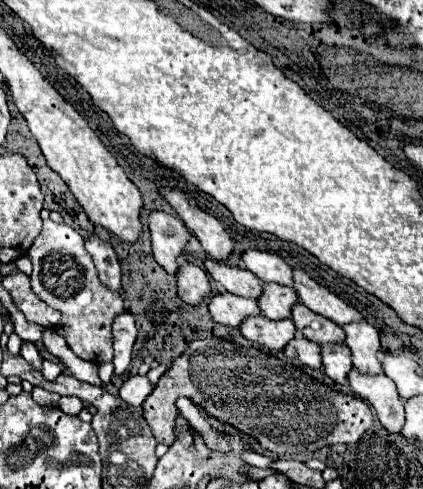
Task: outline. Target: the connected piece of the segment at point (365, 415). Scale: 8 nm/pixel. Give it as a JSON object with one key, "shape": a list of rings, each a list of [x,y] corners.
{"shape":[[[195,339],[189,343],[187,351],[175,359],[175,363],[161,375],[155,391],[143,403],[143,417],[153,429],[153,435],[159,443],[171,445],[175,441],[175,421],[179,409],[175,401],[179,397],[193,399],[207,415],[227,423],[241,433],[259,441],[259,445],[277,455],[303,455],[313,453],[325,445],[335,443],[357,443],[361,435],[371,427],[373,415],[369,405],[363,399],[357,399],[353,393],[343,393],[323,385],[321,381],[307,375],[297,367],[295,361],[267,353],[255,345],[237,345],[229,339]]]}

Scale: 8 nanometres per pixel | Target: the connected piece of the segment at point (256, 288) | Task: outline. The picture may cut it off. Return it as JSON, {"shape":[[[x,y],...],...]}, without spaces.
{"shape":[[[207,259],[203,263],[207,273],[217,283],[221,283],[229,293],[249,297],[249,299],[257,299],[261,295],[261,279],[251,275],[251,271],[223,261],[213,261],[213,259]]]}

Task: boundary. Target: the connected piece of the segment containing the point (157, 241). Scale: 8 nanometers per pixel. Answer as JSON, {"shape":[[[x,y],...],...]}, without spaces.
{"shape":[[[151,211],[147,221],[149,221],[149,231],[151,231],[151,253],[155,261],[169,275],[175,275],[179,267],[179,257],[191,233],[187,231],[181,219],[161,213],[161,211]]]}

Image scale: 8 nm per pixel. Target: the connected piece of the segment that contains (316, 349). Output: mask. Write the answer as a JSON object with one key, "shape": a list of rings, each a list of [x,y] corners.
{"shape":[[[297,335],[287,343],[283,349],[287,357],[301,361],[303,365],[309,365],[313,369],[321,369],[321,347],[317,343],[311,343],[309,339],[303,339],[303,335]]]}

